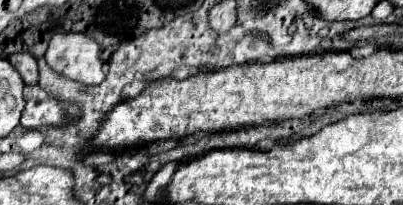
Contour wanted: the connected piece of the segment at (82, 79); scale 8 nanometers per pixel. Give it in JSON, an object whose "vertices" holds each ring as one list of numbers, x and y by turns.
{"vertices":[[54,34,44,58,52,70,80,84,94,86,104,80,100,48,86,34]]}

